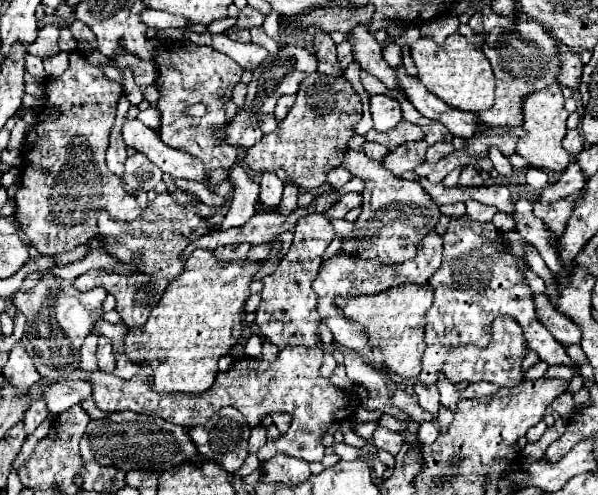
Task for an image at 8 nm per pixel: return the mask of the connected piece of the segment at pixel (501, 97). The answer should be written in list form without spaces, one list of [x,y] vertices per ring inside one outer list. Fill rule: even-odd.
[[[521,20],[497,36],[495,48],[483,44],[483,52],[493,66],[497,88],[495,104],[489,110],[479,112],[477,118],[487,126],[521,126],[523,114],[519,114],[519,98],[523,98],[523,94],[531,94],[531,90],[541,90],[543,86],[557,82],[555,76],[559,68],[561,48],[555,46],[555,40],[551,34],[547,34],[547,30],[543,30],[543,26],[533,20]]]

